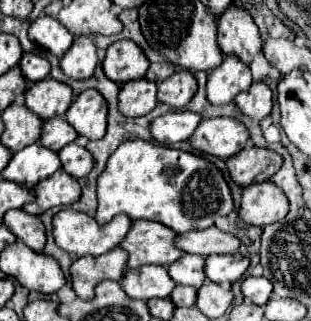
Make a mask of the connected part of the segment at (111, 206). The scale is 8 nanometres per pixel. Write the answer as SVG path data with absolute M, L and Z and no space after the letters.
M143 139L127 141L117 147L113 157L107 161L105 171L97 179L97 199L99 199L99 207L97 207L95 219L99 225L105 225L119 213L127 213L131 219L157 221L171 227L177 233L213 227L217 217L229 215L235 209L231 189L223 179L223 173L219 167L215 167L211 161L207 161L201 155L181 151L181 149L169 149Z

